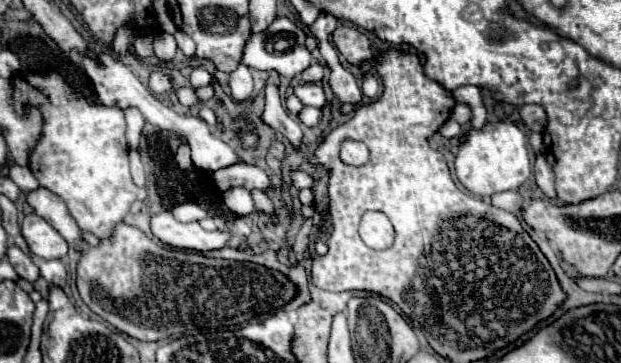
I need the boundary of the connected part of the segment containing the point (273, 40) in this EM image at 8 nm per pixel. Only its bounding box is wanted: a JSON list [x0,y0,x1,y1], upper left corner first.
[241,17,311,79]

